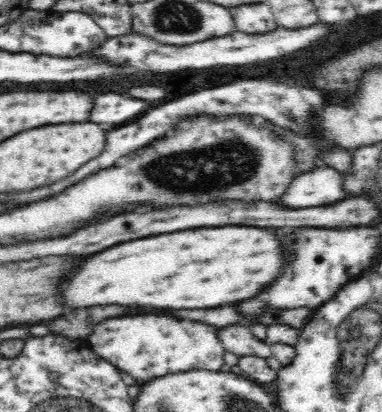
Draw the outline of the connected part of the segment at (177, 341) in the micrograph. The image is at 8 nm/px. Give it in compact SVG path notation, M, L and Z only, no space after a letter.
M137 315L109 319L89 335L91 349L109 359L115 367L141 381L139 385L174 373L193 370L218 372L224 363L225 347L219 342L218 328L199 321L177 319L171 315Z

